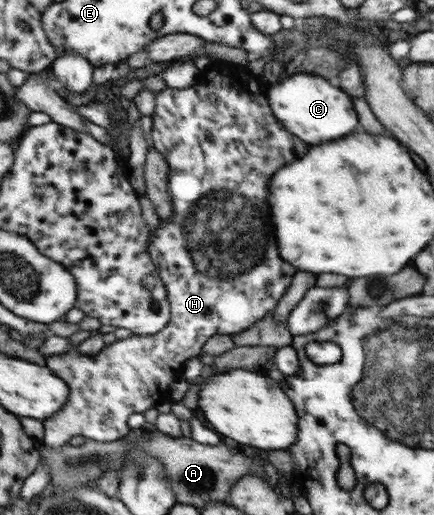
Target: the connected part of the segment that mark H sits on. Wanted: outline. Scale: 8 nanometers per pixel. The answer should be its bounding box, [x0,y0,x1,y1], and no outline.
[42,67,309,449]

